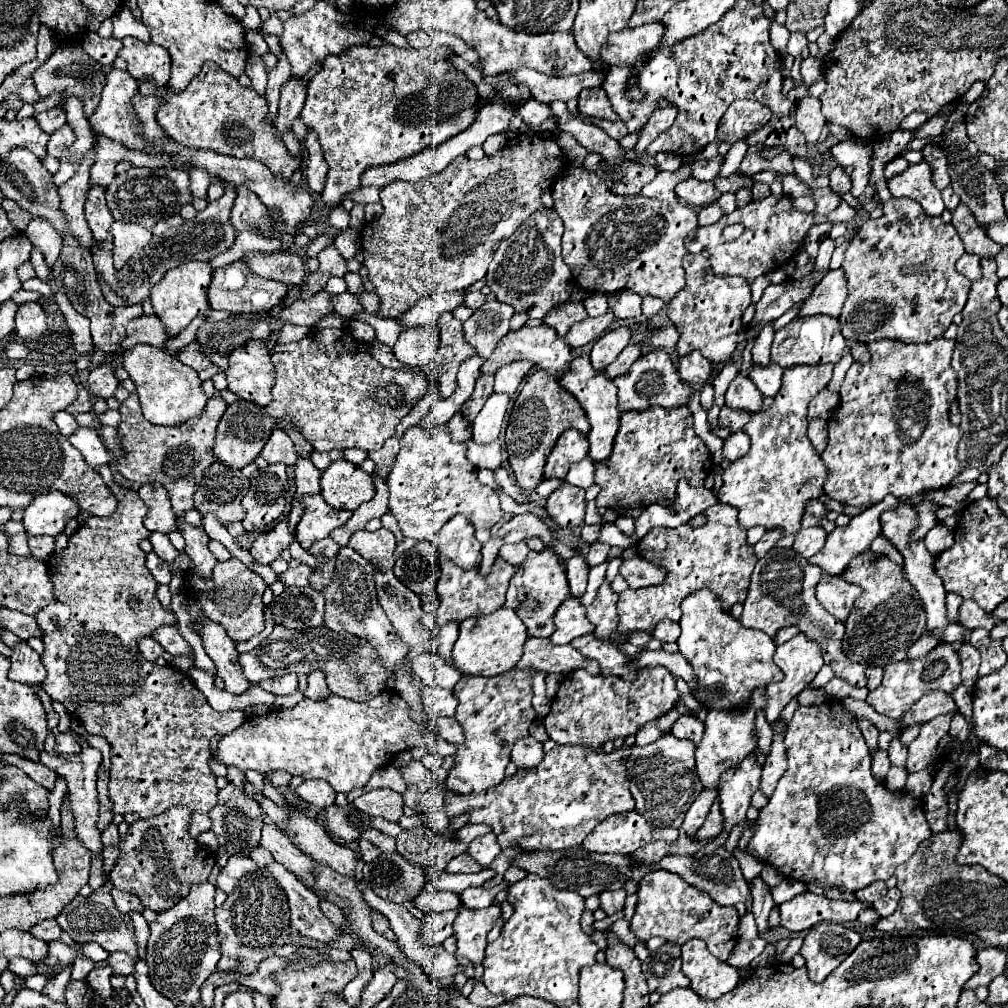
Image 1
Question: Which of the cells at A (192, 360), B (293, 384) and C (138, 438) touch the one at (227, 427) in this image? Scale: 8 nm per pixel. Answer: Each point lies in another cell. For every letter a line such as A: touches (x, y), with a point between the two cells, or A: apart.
A: apart
B: touches (269, 416)
C: touches (215, 433)

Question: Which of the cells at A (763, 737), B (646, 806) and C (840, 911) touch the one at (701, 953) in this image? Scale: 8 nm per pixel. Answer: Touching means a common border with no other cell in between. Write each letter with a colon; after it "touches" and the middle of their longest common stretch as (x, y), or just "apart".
A: apart
B: apart
C: apart

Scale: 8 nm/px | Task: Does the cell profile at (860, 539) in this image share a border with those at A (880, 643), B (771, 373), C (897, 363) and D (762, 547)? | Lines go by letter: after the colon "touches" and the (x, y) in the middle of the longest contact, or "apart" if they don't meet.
A: touches (852, 559)
B: apart
C: touches (884, 497)
D: apart

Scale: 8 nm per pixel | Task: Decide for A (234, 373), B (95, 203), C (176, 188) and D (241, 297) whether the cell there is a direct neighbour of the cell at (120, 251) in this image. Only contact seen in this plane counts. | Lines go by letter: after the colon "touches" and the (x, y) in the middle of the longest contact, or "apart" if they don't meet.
A: apart
B: touches (110, 231)
C: touches (133, 223)
D: apart

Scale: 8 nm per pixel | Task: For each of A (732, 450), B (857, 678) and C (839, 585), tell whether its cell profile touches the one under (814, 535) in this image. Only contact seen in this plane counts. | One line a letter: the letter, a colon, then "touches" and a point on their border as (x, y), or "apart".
A: apart
B: touches (799, 554)
C: apart

